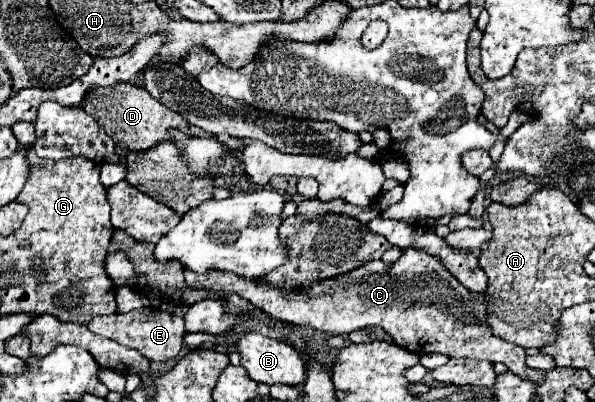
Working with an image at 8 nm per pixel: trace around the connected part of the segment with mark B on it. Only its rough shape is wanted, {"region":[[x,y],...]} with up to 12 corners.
{"region":[[257,330],[239,336],[241,366],[257,382],[305,382],[301,354]]}

